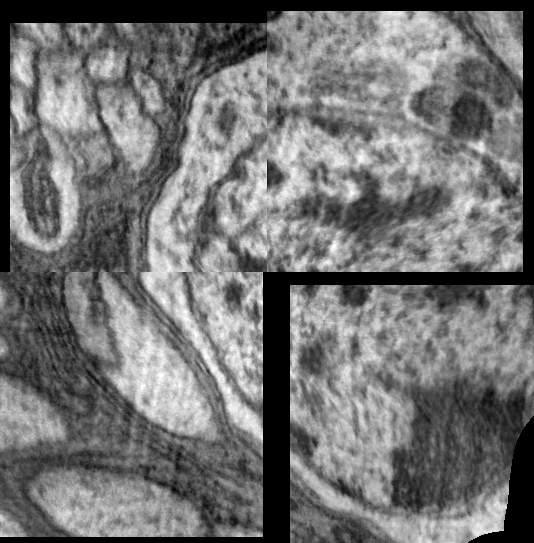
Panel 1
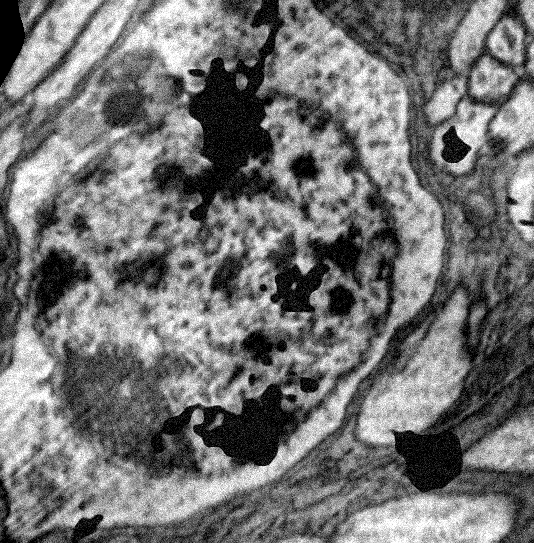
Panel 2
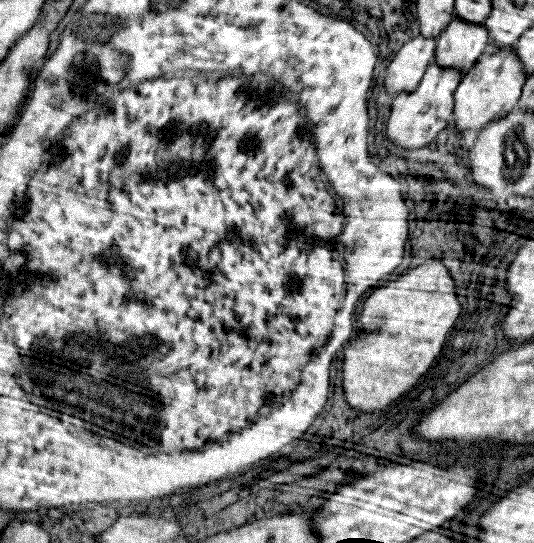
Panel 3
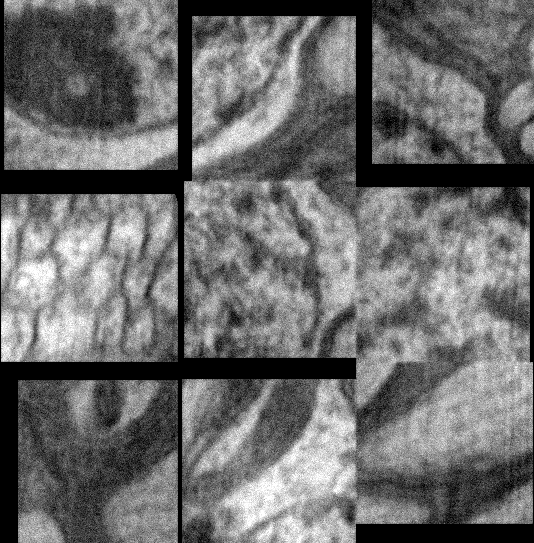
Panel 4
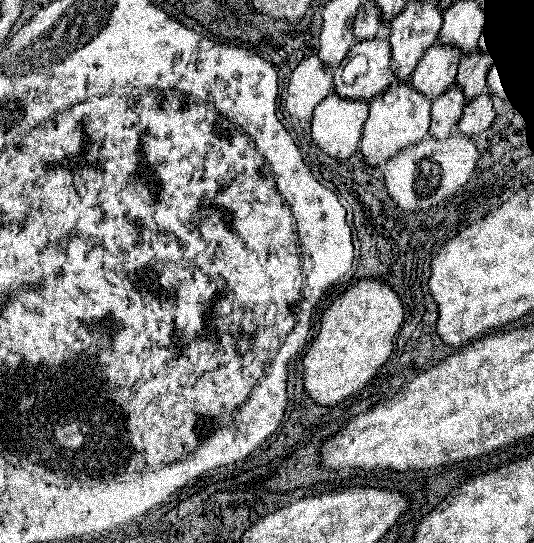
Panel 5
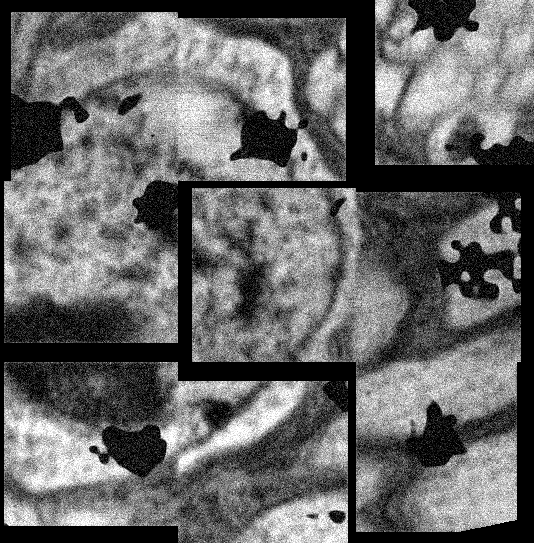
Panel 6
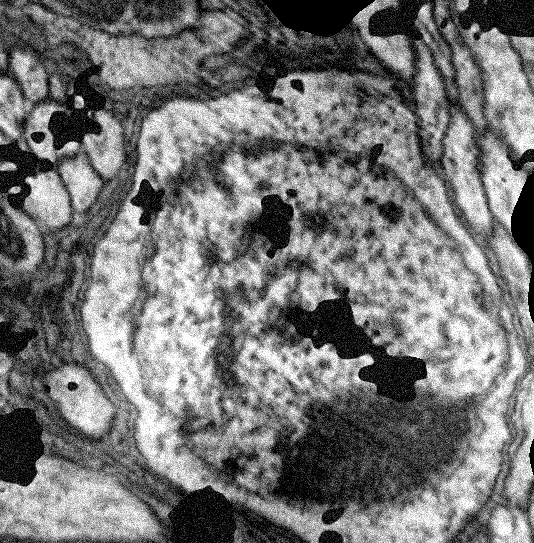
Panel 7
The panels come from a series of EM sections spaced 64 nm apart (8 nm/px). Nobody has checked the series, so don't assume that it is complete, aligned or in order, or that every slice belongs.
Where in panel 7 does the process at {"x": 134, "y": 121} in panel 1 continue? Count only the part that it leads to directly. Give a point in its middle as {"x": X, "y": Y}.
{"x": 79, "y": 181}

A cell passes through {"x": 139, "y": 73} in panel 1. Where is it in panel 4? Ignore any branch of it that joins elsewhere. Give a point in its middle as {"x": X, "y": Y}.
{"x": 518, "y": 108}

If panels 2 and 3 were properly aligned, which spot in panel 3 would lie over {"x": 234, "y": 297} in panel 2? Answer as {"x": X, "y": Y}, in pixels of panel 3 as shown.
{"x": 205, "y": 282}

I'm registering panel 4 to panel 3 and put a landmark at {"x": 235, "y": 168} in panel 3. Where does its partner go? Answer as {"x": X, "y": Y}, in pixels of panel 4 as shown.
{"x": 193, "y": 198}

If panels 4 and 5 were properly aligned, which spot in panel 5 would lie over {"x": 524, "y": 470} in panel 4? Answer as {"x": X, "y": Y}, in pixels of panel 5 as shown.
{"x": 512, "y": 451}

